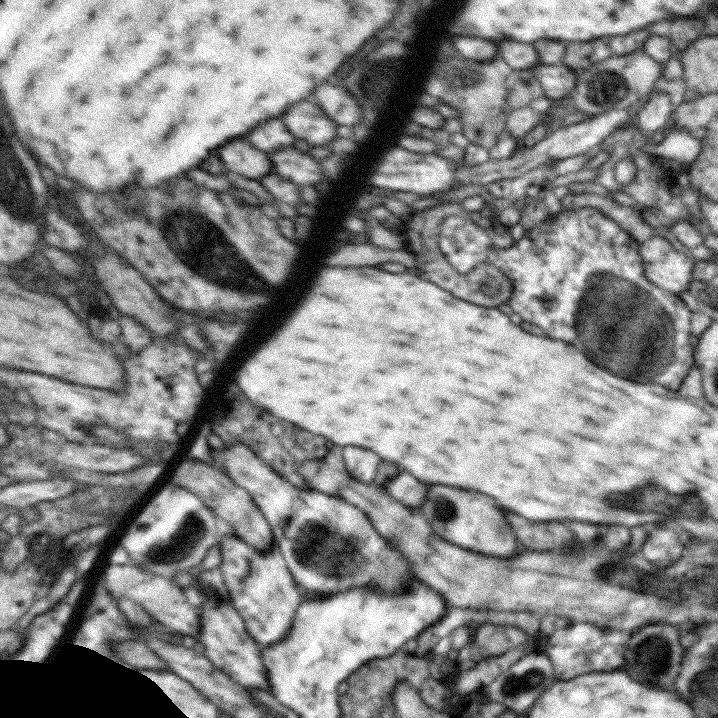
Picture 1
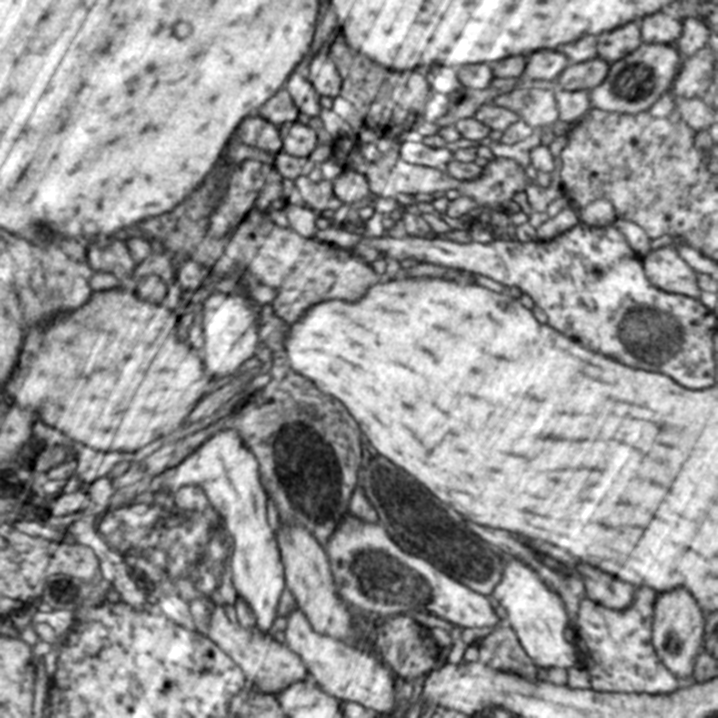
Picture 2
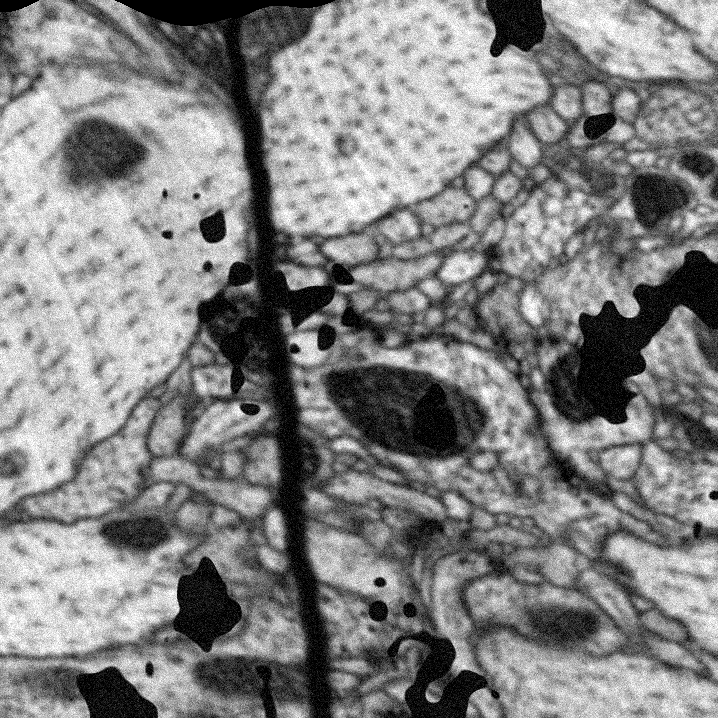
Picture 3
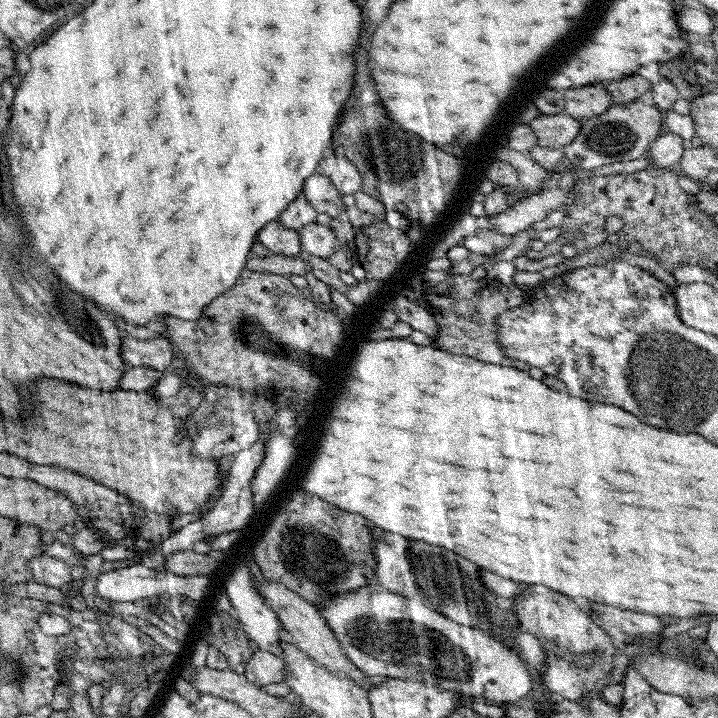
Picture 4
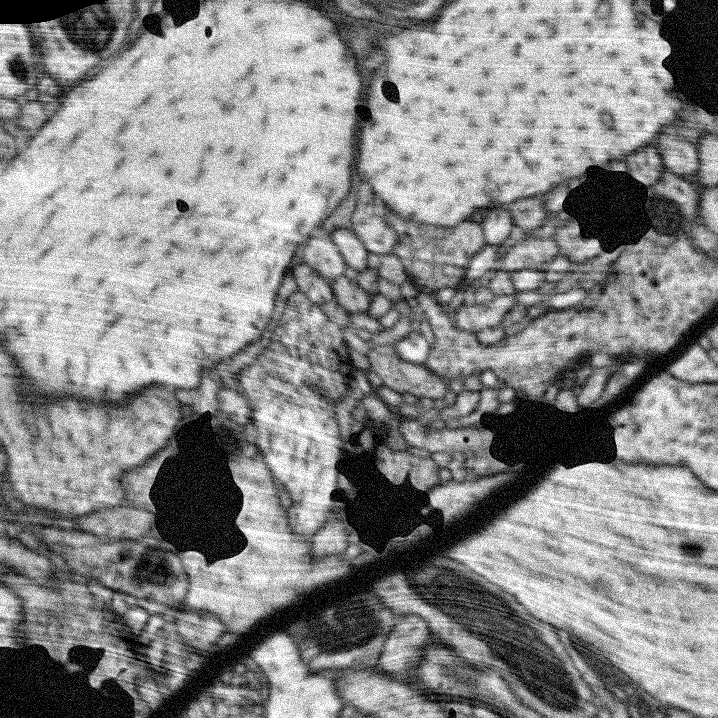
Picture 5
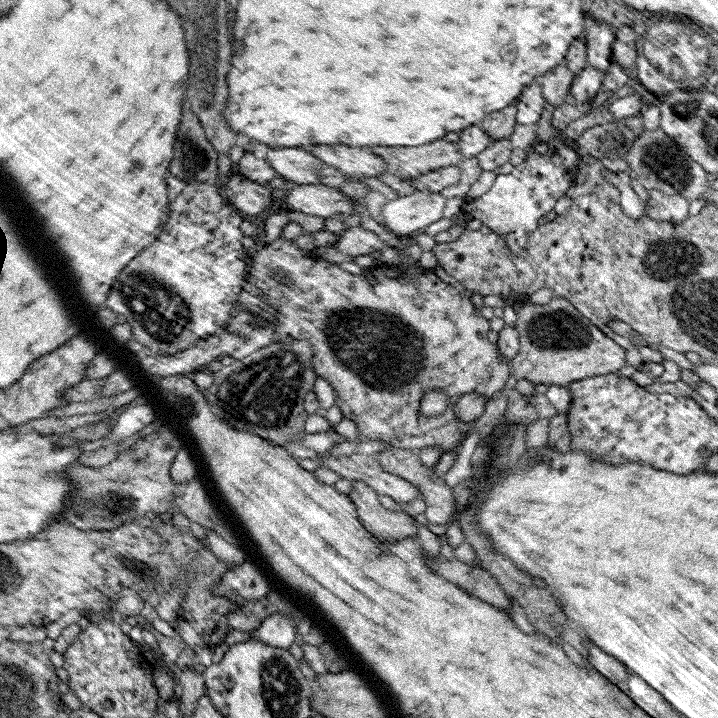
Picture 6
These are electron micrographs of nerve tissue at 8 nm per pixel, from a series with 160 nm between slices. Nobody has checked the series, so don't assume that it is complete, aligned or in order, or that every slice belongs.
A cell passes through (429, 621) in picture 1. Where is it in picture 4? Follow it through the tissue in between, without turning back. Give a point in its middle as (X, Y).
(400, 708)

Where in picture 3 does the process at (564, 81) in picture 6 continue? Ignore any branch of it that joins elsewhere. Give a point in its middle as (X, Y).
(548, 127)

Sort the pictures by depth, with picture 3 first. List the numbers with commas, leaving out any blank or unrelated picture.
3, 6, 5, 2, 4, 1

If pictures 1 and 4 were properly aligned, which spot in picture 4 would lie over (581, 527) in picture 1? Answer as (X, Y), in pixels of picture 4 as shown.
(647, 605)

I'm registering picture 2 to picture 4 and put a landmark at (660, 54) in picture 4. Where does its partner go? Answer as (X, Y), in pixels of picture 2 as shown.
(695, 3)

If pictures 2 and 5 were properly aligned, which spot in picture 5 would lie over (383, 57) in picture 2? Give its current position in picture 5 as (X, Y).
(433, 199)

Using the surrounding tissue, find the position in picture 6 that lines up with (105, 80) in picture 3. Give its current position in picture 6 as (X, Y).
(68, 23)

